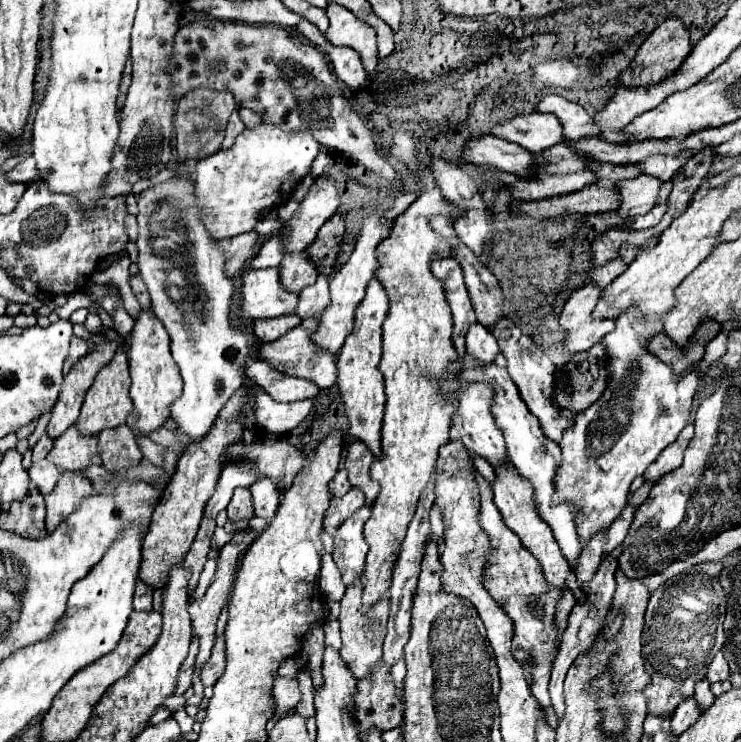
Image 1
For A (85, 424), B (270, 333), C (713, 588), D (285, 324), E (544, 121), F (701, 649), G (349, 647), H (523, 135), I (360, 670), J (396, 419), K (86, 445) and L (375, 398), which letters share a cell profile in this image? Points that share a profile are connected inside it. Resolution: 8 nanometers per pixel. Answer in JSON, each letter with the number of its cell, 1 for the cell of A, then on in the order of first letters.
{"A":1,"B":2,"C":3,"D":2,"E":4,"F":3,"G":5,"H":4,"I":5,"J":6,"K":7,"L":8}

